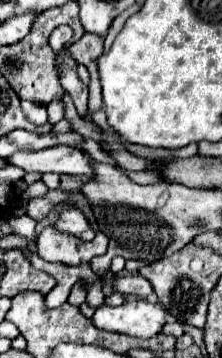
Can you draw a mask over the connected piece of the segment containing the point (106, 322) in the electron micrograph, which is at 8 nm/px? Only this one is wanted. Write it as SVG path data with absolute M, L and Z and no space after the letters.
M139 299L139 301L125 301L119 307L101 305L93 315L93 323L99 329L129 333L133 337L149 339L155 333L163 331L167 315L169 311L161 303Z

